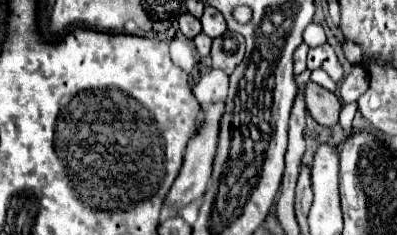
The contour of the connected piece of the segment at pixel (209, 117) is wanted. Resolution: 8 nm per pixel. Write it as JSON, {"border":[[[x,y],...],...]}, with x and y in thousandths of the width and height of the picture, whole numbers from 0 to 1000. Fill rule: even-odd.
{"border":[[[521,438],[521,447],[506,447],[511,464],[511,515],[506,515],[506,540],[501,557],[481,583],[481,609],[471,609],[471,634],[466,634],[466,660],[461,660],[461,702],[456,702],[456,728],[431,796],[431,813],[421,821],[421,847],[416,864],[436,872],[441,889],[456,889],[466,872],[476,872],[481,855],[501,847],[511,821],[516,821],[516,796],[521,796],[521,770],[531,753],[531,728],[537,728],[537,677],[542,677],[542,643],[547,643],[547,574],[552,574],[552,523],[557,523],[557,498],[562,498],[562,472],[567,472],[567,438]]]}

